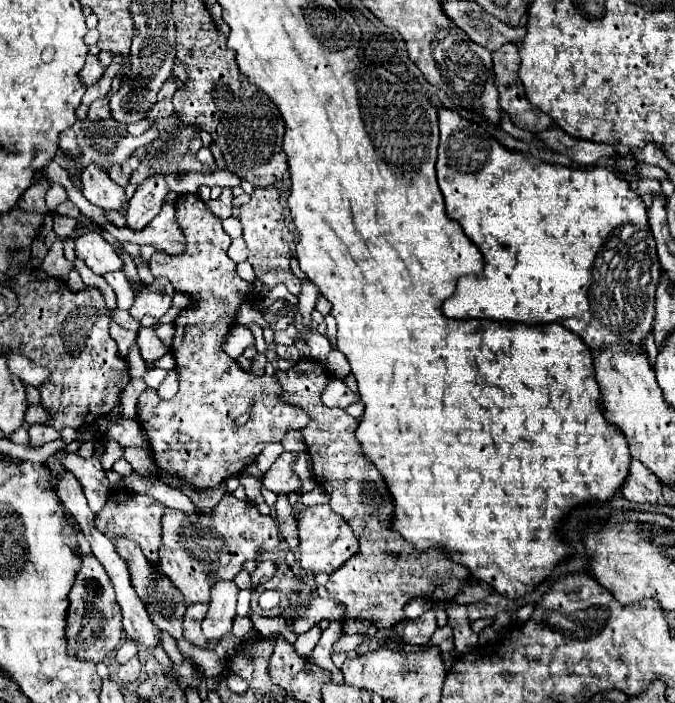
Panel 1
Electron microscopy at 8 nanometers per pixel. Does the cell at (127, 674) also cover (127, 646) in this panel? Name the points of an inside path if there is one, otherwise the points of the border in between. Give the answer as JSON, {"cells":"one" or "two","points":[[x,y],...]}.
{"cells":"two","points":[[120,664],[127,663],[132,657],[136,656]]}

